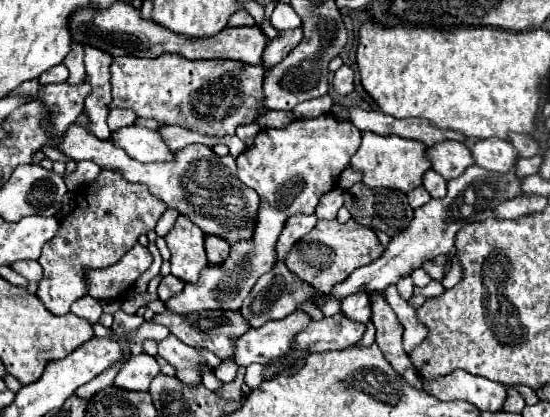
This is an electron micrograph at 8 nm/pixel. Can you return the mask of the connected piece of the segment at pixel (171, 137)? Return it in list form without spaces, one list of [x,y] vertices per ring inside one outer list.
[[[161,126],[157,132],[163,134],[161,138],[165,140],[165,144],[169,148],[173,148],[173,152],[187,146],[187,144],[191,144],[191,142],[201,142],[201,144],[207,144],[207,146],[217,144],[215,138],[207,138],[207,136],[201,136],[197,132],[189,132],[185,128],[181,128],[181,126]]]

